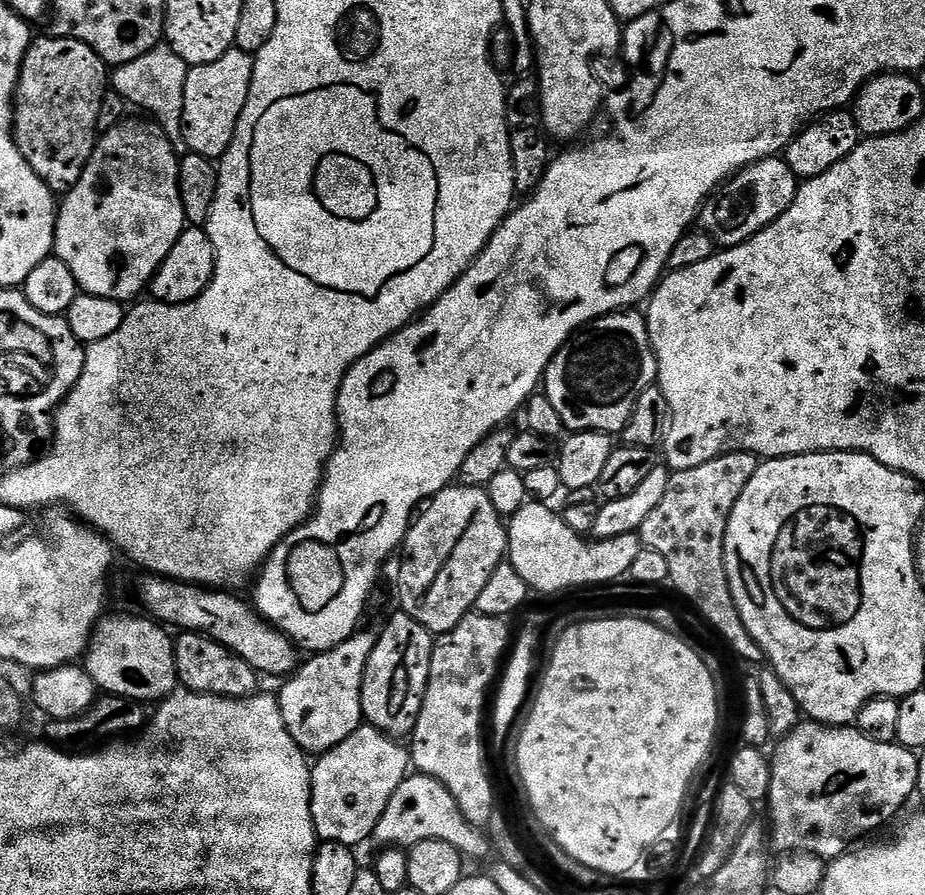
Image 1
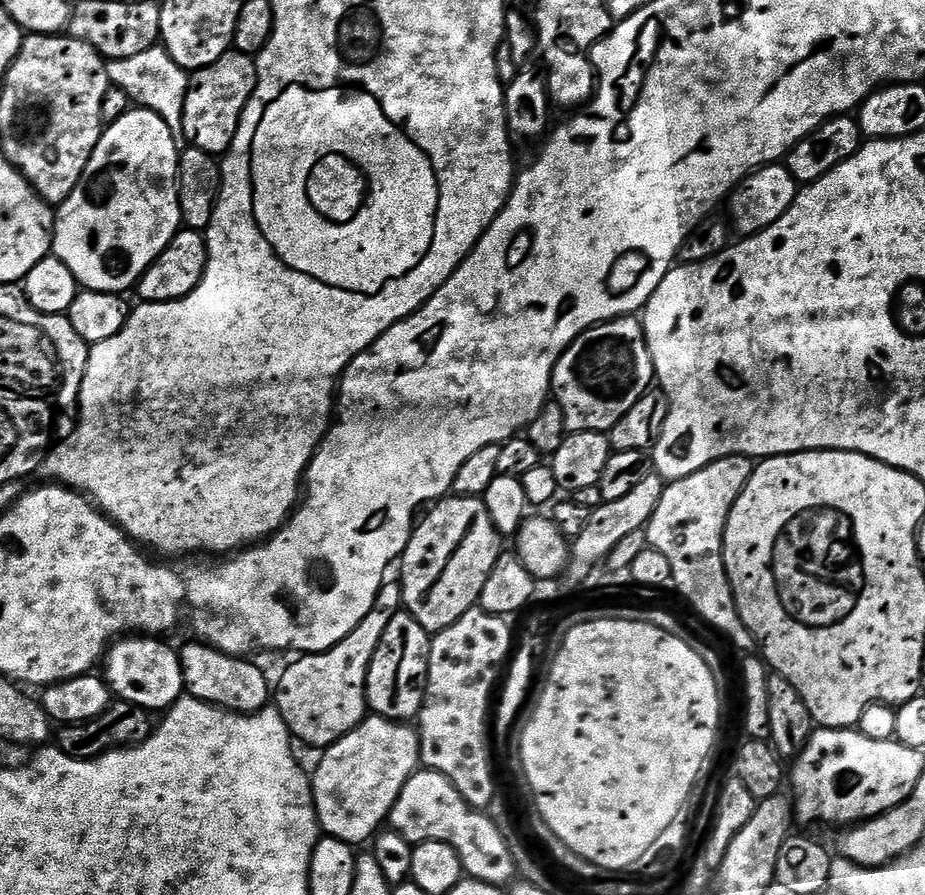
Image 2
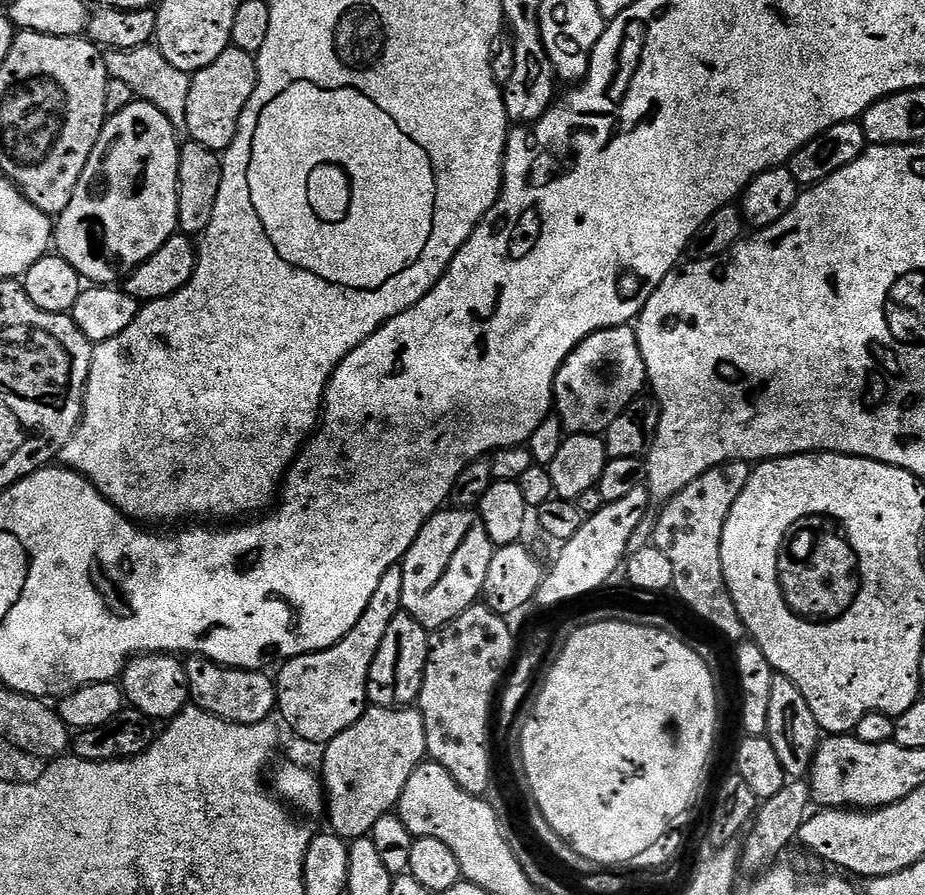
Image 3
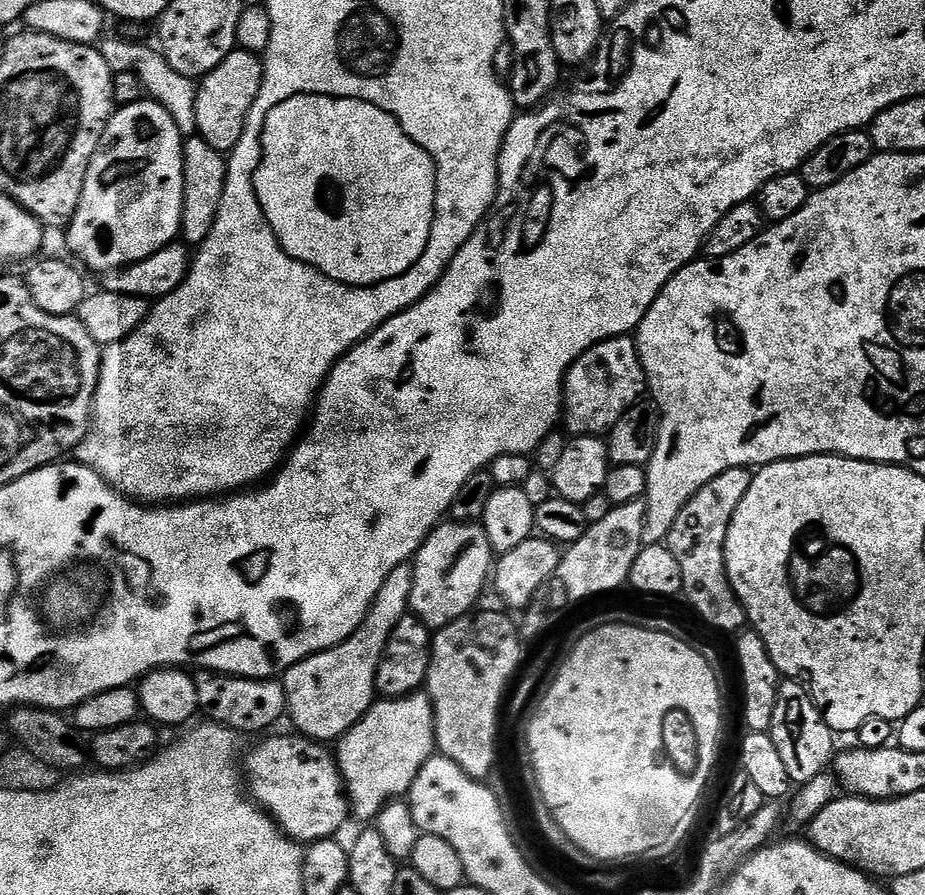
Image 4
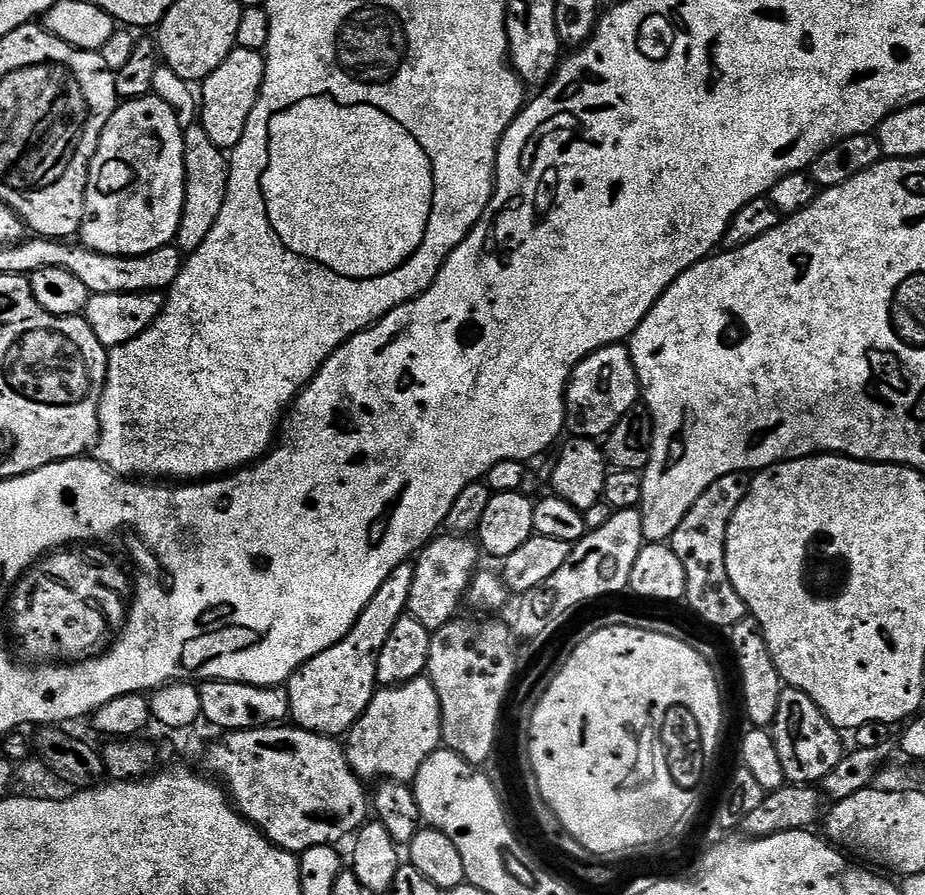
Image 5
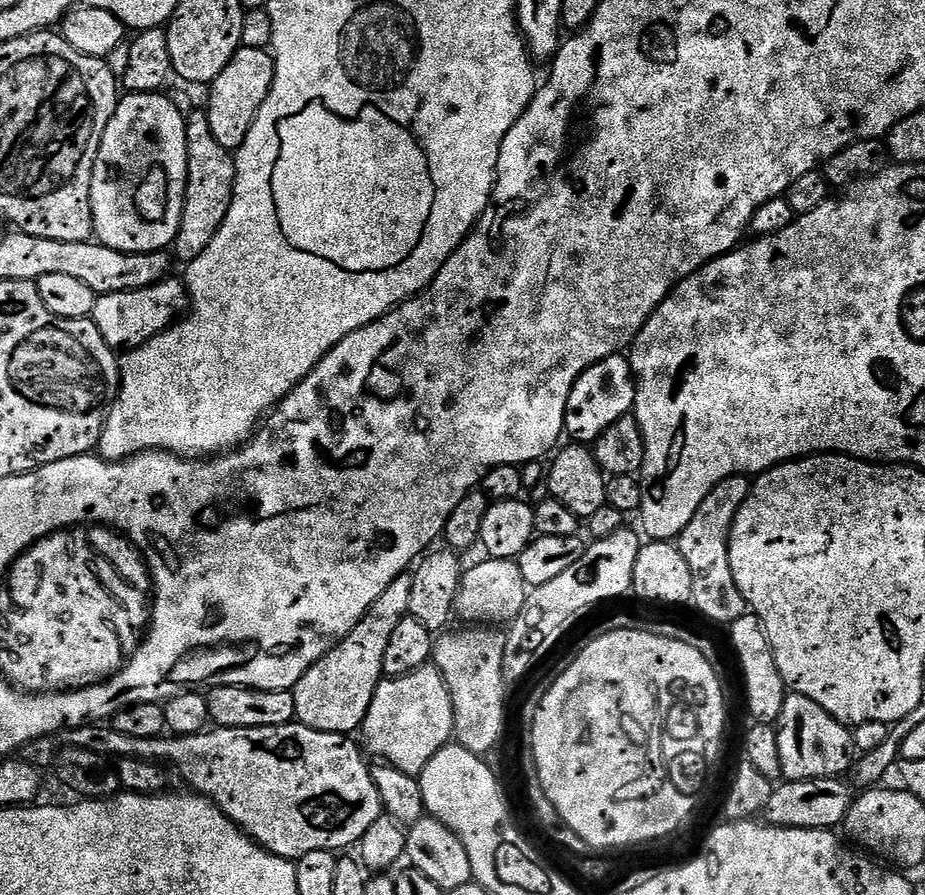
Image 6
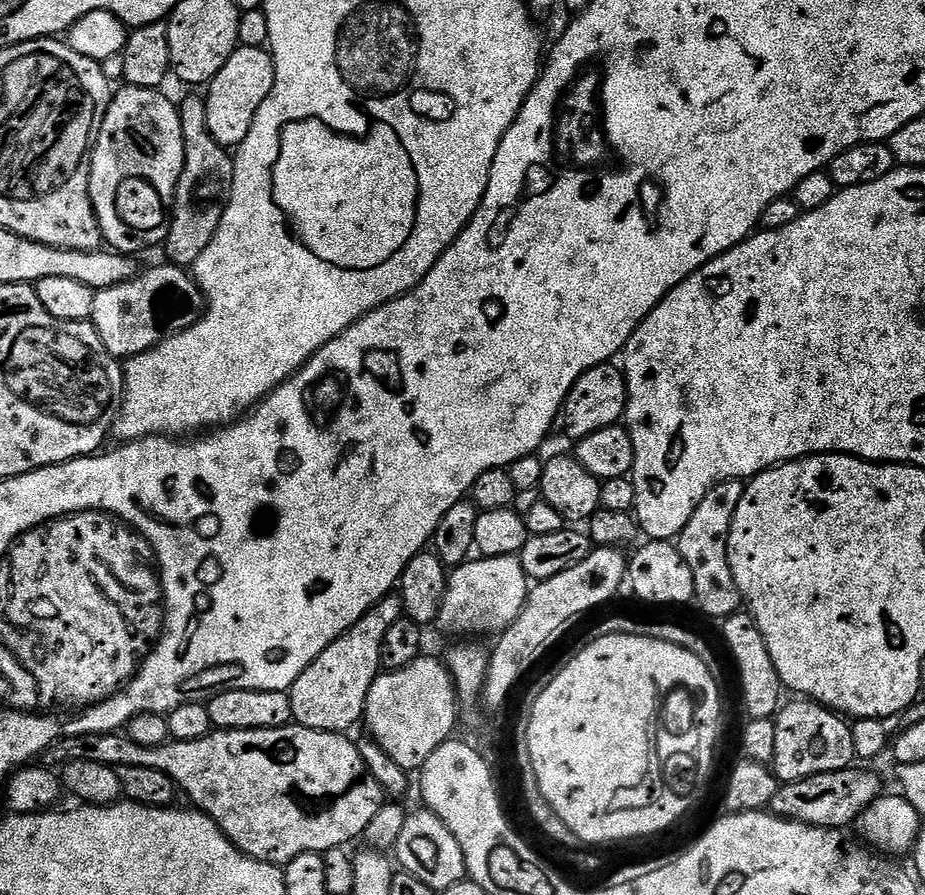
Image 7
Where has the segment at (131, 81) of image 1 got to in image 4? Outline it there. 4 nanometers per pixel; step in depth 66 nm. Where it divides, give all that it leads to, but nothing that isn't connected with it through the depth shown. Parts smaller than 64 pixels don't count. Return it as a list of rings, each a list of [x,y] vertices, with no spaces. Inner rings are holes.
[[[110,36],[101,41],[99,50],[113,74],[134,71],[139,75],[151,99],[157,100],[174,118],[181,137],[187,138],[197,133],[194,118],[195,81],[189,76],[178,74],[162,52],[140,44],[130,44],[120,38],[110,38]]]

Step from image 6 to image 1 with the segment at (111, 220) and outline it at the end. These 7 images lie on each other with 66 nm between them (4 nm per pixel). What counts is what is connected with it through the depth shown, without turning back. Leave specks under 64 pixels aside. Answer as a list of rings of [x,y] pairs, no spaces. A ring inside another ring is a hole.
[[[121,122],[103,133],[92,149],[84,173],[76,185],[68,189],[59,205],[54,252],[66,266],[70,266],[77,285],[89,296],[135,301],[135,296],[151,285],[158,266],[162,266],[166,254],[170,254],[174,242],[178,242],[184,233],[186,221],[180,197],[180,160],[159,127],[148,124]]]

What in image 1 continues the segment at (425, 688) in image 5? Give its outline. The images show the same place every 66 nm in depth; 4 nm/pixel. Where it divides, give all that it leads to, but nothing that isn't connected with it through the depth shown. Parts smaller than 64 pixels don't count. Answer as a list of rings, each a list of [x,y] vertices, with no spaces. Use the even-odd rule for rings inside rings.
[[[365,722],[360,725],[346,742],[338,742],[331,750],[323,753],[320,760],[311,765],[312,770],[312,821],[316,827],[316,835],[324,842],[338,842],[349,846],[357,846],[371,837],[372,831],[378,826],[378,818],[386,810],[394,790],[403,782],[410,772],[410,752],[404,748],[399,739],[372,727]]]

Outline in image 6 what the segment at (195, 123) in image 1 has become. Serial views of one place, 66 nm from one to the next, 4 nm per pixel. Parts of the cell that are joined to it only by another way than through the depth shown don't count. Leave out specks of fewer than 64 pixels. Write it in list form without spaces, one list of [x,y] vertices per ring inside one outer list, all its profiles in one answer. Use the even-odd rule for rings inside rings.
[[[241,46],[230,58],[226,70],[214,78],[208,92],[206,111],[210,122],[210,134],[218,138],[218,146],[235,150],[246,142],[246,134],[250,134],[250,126],[272,89],[276,59],[266,48],[246,48]]]

